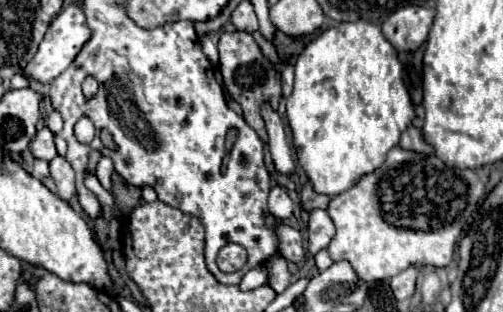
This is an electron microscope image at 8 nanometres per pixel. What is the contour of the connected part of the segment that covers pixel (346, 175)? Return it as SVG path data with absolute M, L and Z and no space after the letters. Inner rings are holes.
M367 20L341 22L321 32L319 38L301 52L295 64L295 88L287 100L287 120L293 130L297 160L313 182L315 192L337 196L359 182L359 178L377 170L385 162L387 152L399 144L401 132L413 118L415 110L403 84L403 66L377 24Z

